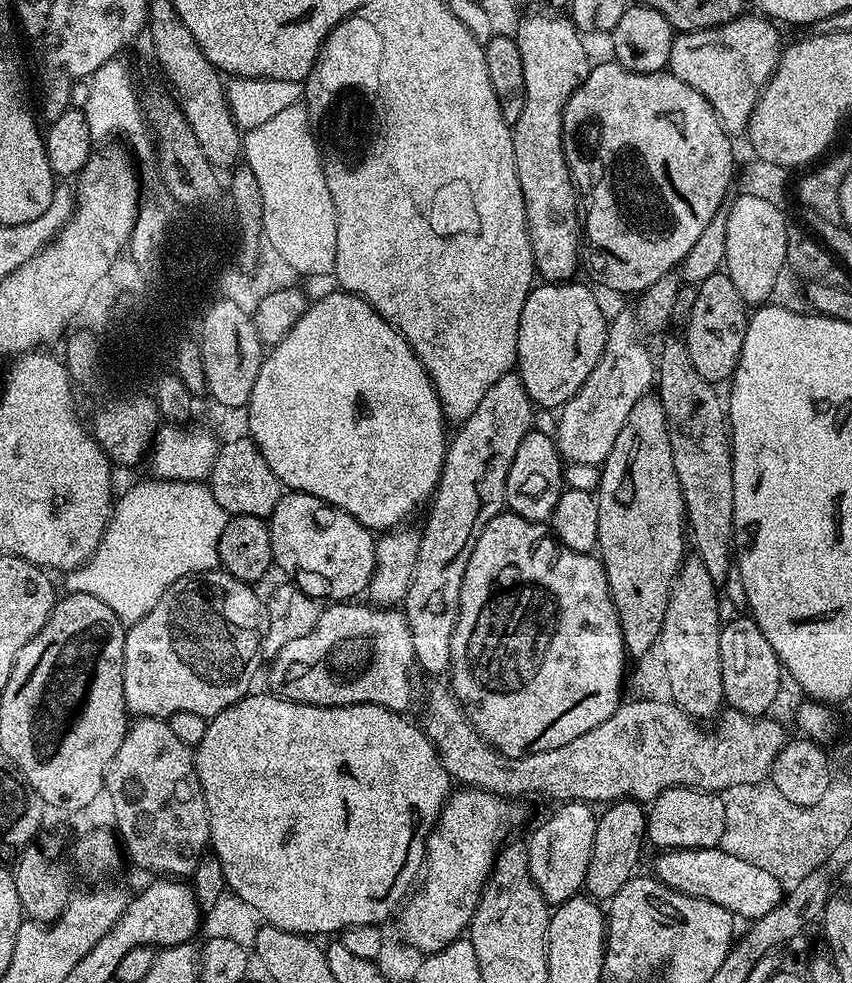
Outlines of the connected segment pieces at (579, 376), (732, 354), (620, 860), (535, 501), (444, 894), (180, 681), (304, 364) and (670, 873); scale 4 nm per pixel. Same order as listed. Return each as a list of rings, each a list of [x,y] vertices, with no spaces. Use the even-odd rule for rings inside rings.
[[[540,282],[532,289],[532,293],[526,298],[526,306],[522,306],[522,318],[518,322],[518,350],[516,351],[516,367],[515,371],[522,378],[522,386],[526,386],[526,394],[532,400],[533,405],[544,408],[559,409],[568,401],[576,391],[586,382],[586,378],[590,378],[590,374],[594,370],[594,366],[602,358],[602,350],[606,346],[606,338],[608,337],[609,317],[604,317],[604,312],[600,309],[600,304],[596,301],[596,296],[584,284],[576,284],[577,282]]]
[[[727,271],[710,274],[710,278],[698,285],[695,292],[692,309],[688,312],[688,329],[682,332],[682,339],[690,350],[690,362],[694,362],[694,370],[698,370],[702,378],[720,386],[723,380],[724,383],[731,381],[736,371],[750,312],[742,294],[738,294],[738,286],[730,282]]]
[[[623,799],[609,803],[603,813],[599,813],[594,830],[594,850],[590,854],[590,866],[586,870],[583,891],[597,902],[611,900],[637,871],[640,851],[646,845],[648,818],[643,803]],[[636,868],[636,869],[635,869]]]
[[[533,430],[522,438],[518,445],[518,454],[514,454],[514,462],[510,462],[510,474],[506,474],[506,494],[504,503],[507,511],[518,514],[527,520],[544,522],[549,519],[566,485],[562,457],[556,449],[556,441],[539,430]]]
[[[467,786],[457,787],[449,795],[444,807],[440,809],[440,819],[436,821],[436,827],[428,836],[428,850],[422,869],[422,879],[415,891],[407,897],[399,913],[400,928],[404,931],[400,932],[405,943],[415,947],[421,954],[427,954],[450,946],[450,942],[461,939],[467,933],[474,910],[480,901],[484,883],[488,881],[492,866],[496,863],[496,853],[511,837],[508,835],[511,834],[512,828],[518,827],[524,820],[524,808],[520,804],[523,803],[481,788]]]
[[[213,570],[203,572],[200,575],[184,576],[178,578],[161,598],[158,599],[158,606],[146,614],[137,624],[131,625],[124,633],[124,697],[129,713],[133,717],[159,717],[169,718],[180,711],[189,711],[190,714],[211,718],[217,716],[222,710],[226,710],[234,702],[238,702],[242,697],[249,695],[252,679],[256,676],[256,671],[260,668],[262,657],[260,647],[264,637],[264,621],[266,619],[266,604],[256,593],[257,589],[251,584],[244,584],[238,578],[234,578],[229,572],[223,570]]]
[[[343,290],[312,300],[308,309],[294,322],[294,330],[282,338],[282,342],[271,345],[267,349],[264,361],[258,370],[258,382],[254,382],[254,390],[246,405],[248,412],[248,428],[250,438],[258,446],[262,458],[266,458],[266,466],[274,470],[285,489],[293,492],[305,492],[314,498],[324,500],[334,505],[338,510],[350,514],[363,528],[376,534],[383,534],[397,526],[403,525],[404,520],[415,508],[423,509],[431,501],[436,484],[442,474],[444,465],[444,449],[446,447],[446,421],[440,405],[438,394],[414,350],[395,332],[380,315],[367,304],[361,296],[354,296]]]
[[[719,846],[669,848],[659,855],[651,869],[655,879],[676,892],[714,902],[731,912],[733,917],[745,916],[745,921],[751,922],[770,914],[770,910],[774,910],[781,902],[782,885],[778,878],[774,878],[774,874],[762,870],[762,866],[750,866],[750,862],[734,854],[726,854]]]

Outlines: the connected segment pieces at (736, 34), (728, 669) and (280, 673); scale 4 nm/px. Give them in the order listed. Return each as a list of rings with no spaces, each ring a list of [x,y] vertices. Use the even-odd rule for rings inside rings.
[[[741,14],[730,22],[706,30],[694,30],[673,35],[667,66],[667,71],[682,82],[686,82],[686,86],[698,90],[698,94],[702,94],[702,98],[706,98],[706,102],[710,102],[714,114],[718,114],[722,126],[733,138],[739,137],[739,132],[740,135],[747,133],[754,106],[758,102],[762,90],[768,84],[768,79],[776,73],[776,63],[779,62],[782,51],[779,32],[781,29],[775,23],[765,19],[763,15],[748,15]]]
[[[743,614],[720,629],[718,650],[721,656],[721,680],[724,704],[747,716],[762,716],[771,713],[772,703],[780,696],[780,659],[774,646],[766,642],[766,634],[758,630],[751,615]]]
[[[360,602],[329,603],[310,634],[294,638],[294,642],[271,657],[268,684],[275,695],[323,708],[373,704],[401,714],[409,711],[412,668],[417,667],[417,662],[414,638],[410,638],[403,611],[392,606],[356,603]]]

